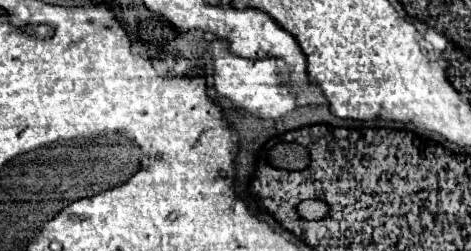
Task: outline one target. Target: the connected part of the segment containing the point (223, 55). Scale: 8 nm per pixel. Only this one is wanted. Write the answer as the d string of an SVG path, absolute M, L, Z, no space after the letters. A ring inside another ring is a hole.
M222 40L212 42L208 46L212 64L214 64L214 88L220 96L230 100L238 110L258 116L258 118L270 118L276 120L280 116L286 116L296 108L296 96L288 90L284 84L284 78L280 76L276 68L274 58L262 58L262 60L248 60L236 54L228 52L228 46L222 44Z

